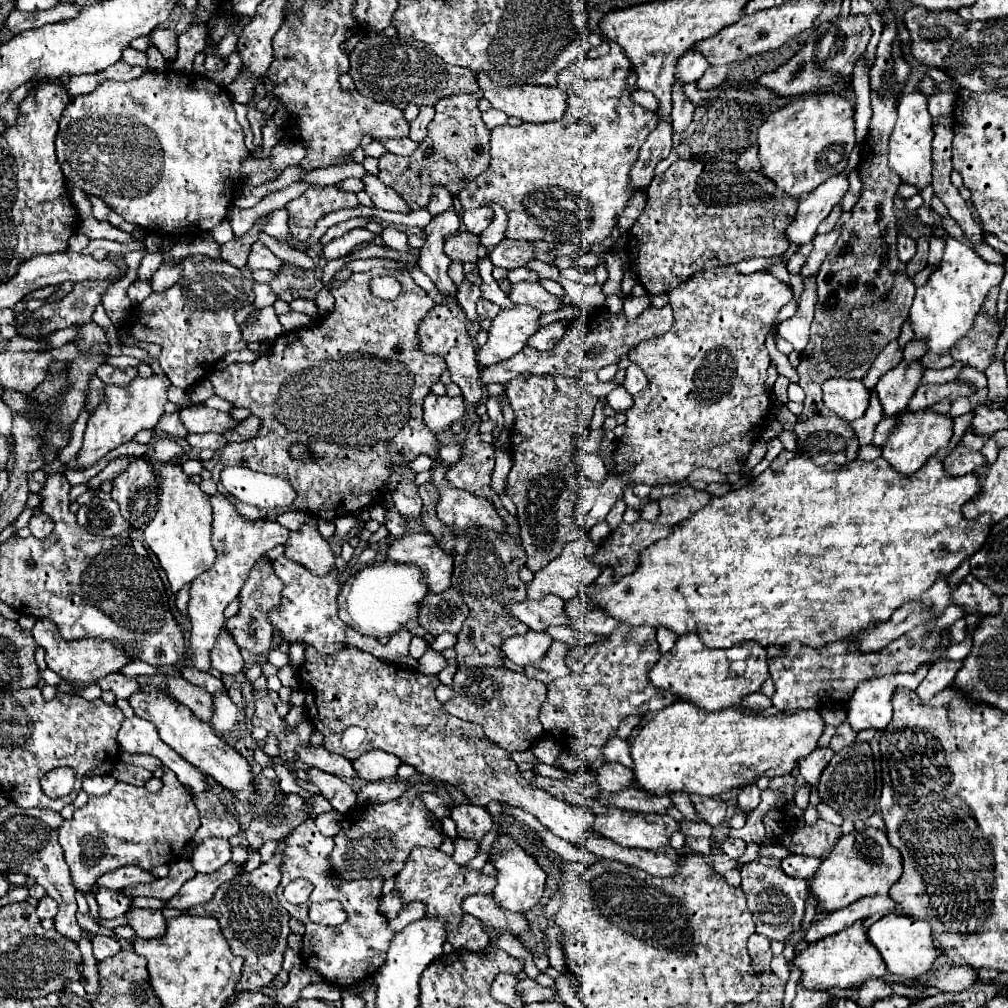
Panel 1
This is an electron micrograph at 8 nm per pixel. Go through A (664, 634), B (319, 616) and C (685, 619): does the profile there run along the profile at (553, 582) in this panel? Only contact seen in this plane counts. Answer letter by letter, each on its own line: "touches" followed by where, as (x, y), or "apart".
A: apart
B: apart
C: touches (585, 587)

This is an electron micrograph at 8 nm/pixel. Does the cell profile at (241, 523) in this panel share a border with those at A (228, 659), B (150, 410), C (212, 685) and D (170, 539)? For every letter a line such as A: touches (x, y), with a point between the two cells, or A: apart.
A: touches (213, 646)
B: apart
C: touches (200, 670)
D: touches (211, 542)

